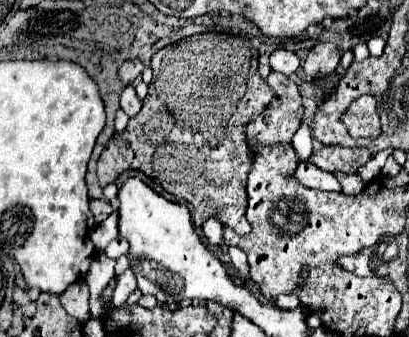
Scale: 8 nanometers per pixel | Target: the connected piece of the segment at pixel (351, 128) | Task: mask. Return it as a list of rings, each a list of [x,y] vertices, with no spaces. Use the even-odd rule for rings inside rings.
[[[363,95],[350,103],[350,107],[342,113],[342,123],[346,125],[348,133],[358,137],[378,137],[380,135],[380,117],[378,117],[378,104],[371,95]]]

